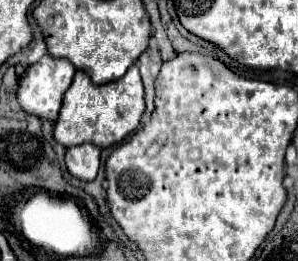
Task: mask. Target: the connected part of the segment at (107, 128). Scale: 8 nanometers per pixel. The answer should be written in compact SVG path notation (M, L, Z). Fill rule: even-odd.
M131 65L121 79L105 85L93 85L87 79L87 73L77 71L71 87L63 97L63 107L55 121L53 137L63 147L75 147L81 143L91 143L95 147L109 147L121 143L129 133L133 133L139 127L143 111L145 111L143 83L137 65Z

